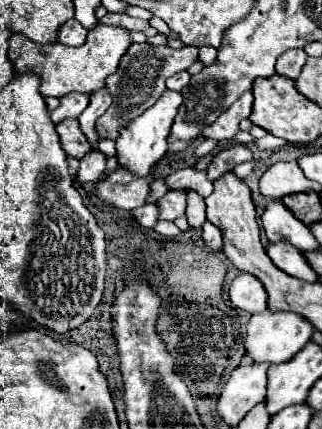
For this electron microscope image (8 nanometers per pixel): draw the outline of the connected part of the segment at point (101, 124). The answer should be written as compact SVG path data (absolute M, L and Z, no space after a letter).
M150 43L130 45L130 49L126 51L126 55L120 61L118 71L106 79L104 87L112 95L114 103L96 121L98 135L108 137L108 139L116 139L118 129L124 127L124 123L128 123L128 119L134 119L136 115L140 115L142 111L146 111L148 107L152 107L152 103L156 103L160 99L162 91L166 89L166 79L184 71L184 69L188 69L196 59L198 59L198 47L172 49L172 47L166 47L166 45L154 47Z

